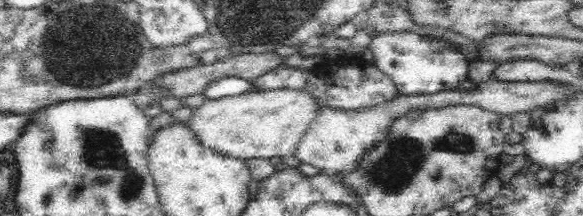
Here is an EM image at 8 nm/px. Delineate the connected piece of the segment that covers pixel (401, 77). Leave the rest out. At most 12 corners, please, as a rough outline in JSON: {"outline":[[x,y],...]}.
{"outline":[[383,32],[373,64],[399,94],[457,90],[471,61],[443,37]]}

